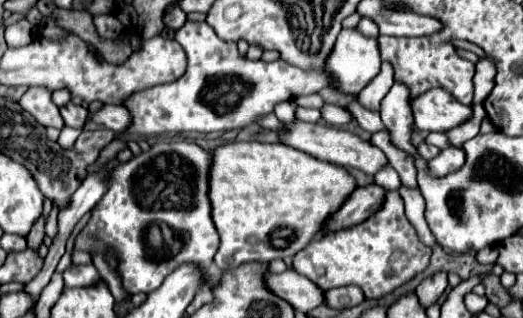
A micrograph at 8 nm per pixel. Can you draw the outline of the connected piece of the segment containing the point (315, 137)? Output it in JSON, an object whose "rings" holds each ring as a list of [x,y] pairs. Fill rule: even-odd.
{"rings":[[[294,119],[292,123],[284,125],[284,131],[280,131],[278,137],[286,145],[290,145],[294,149],[300,149],[300,151],[304,151],[308,155],[314,155],[314,157],[318,157],[322,161],[330,161],[330,163],[336,163],[336,165],[342,165],[342,167],[362,169],[368,175],[376,175],[376,171],[386,165],[386,157],[378,147],[374,147],[368,141],[362,141],[354,133],[336,129],[336,127],[328,127],[324,123],[306,123],[306,121]]]}

